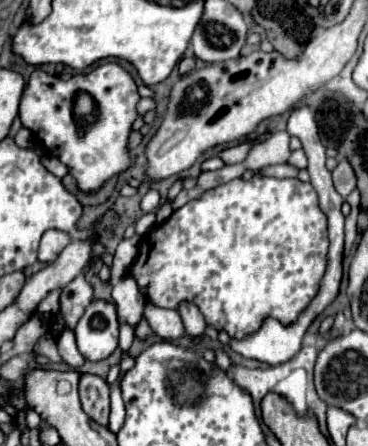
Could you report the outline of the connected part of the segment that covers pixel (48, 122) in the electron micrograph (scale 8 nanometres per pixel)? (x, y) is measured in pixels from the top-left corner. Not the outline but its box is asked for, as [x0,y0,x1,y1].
[20,61,140,193]

